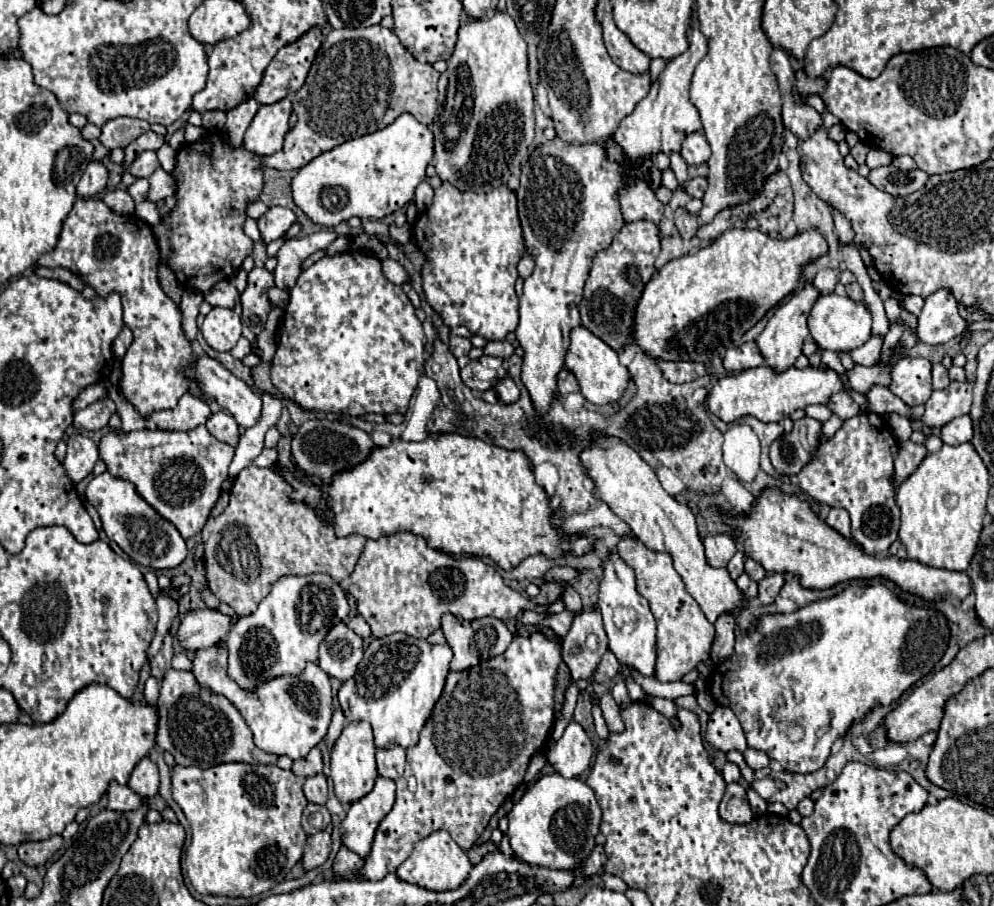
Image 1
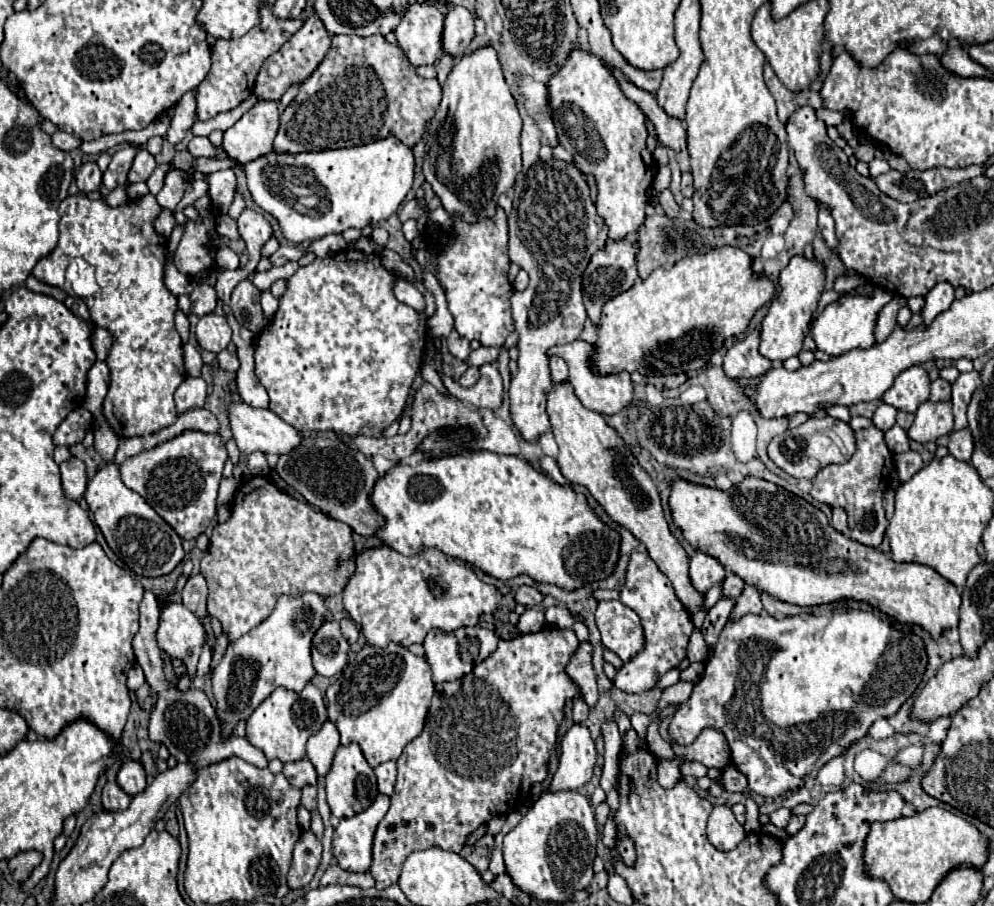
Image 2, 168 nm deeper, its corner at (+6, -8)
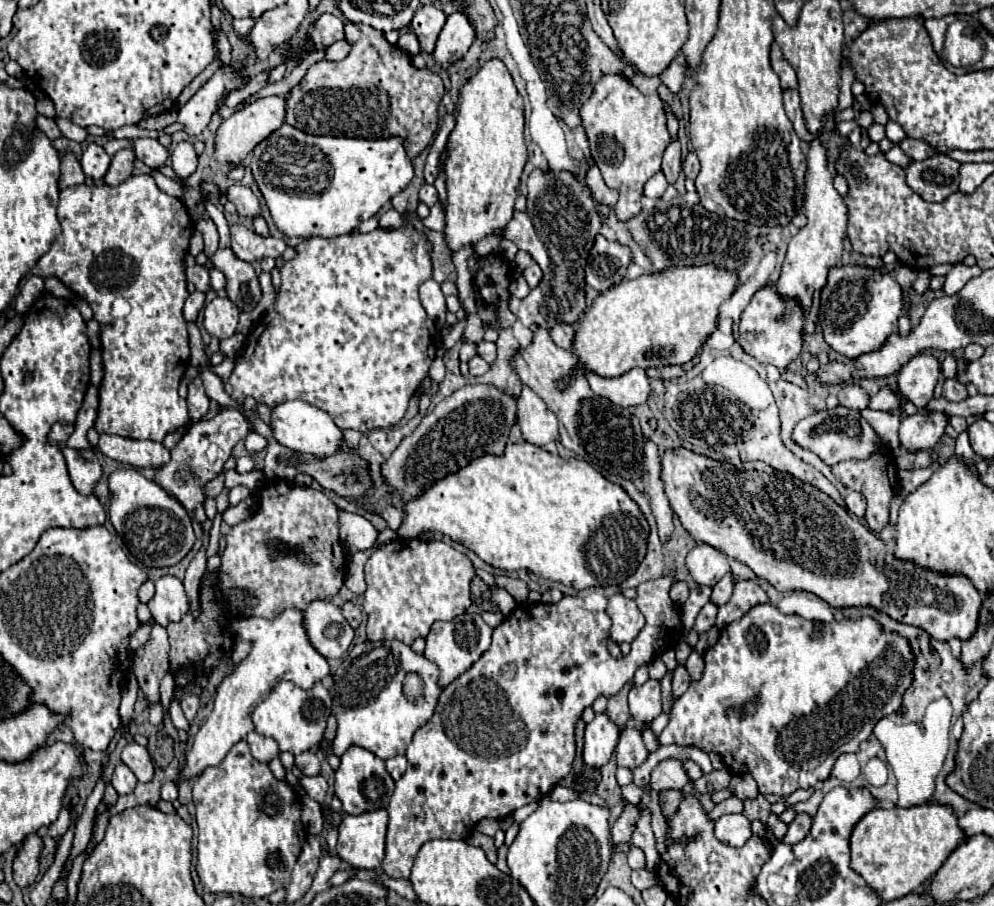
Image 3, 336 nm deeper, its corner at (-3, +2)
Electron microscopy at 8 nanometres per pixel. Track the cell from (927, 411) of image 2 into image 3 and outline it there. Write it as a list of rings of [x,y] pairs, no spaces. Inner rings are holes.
[[[932,412],[928,416],[922,414],[904,416],[898,432],[900,446],[904,446],[910,452],[932,450],[934,444],[944,436],[946,424],[948,422],[942,412]]]

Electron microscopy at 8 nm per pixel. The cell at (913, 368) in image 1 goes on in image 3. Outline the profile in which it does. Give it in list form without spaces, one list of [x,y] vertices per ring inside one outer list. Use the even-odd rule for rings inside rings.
[[[920,354],[902,366],[898,374],[898,388],[914,406],[920,408],[930,402],[938,376],[940,362],[932,354]]]

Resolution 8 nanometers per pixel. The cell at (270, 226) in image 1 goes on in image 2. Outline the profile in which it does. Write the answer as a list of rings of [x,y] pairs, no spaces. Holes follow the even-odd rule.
[[[245,208],[243,214],[239,216],[239,234],[247,244],[249,250],[249,262],[247,262],[247,270],[253,272],[259,258],[261,258],[261,248],[265,246],[265,242],[273,236],[273,228],[271,224],[265,220],[263,214]]]

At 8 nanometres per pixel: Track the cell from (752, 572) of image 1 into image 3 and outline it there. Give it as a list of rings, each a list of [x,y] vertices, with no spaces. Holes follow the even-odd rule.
[[[726,574],[718,584],[712,586],[712,594],[710,594],[710,602],[716,604],[716,606],[722,606],[730,600],[730,594],[732,594],[732,588],[734,588],[734,582],[730,582],[730,574]]]

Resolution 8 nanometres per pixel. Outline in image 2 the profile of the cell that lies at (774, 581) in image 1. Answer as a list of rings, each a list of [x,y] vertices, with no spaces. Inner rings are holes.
[[[745,586],[745,592],[737,598],[731,620],[737,620],[745,614],[761,614],[761,612],[763,612],[763,604],[759,598],[759,590],[755,586]]]

